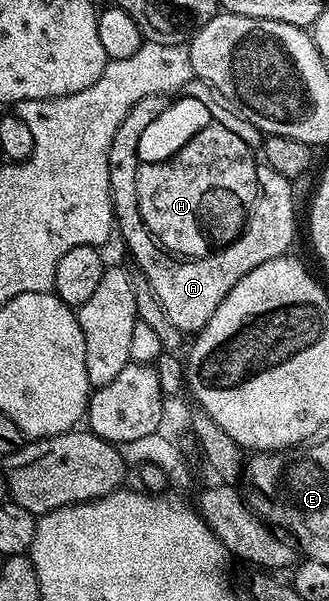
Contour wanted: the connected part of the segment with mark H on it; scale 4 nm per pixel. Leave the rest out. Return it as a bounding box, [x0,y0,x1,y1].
[137,121,259,259]

